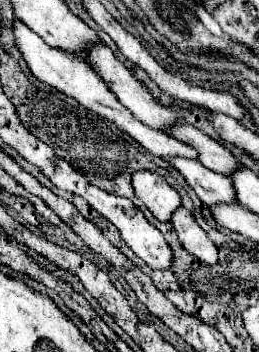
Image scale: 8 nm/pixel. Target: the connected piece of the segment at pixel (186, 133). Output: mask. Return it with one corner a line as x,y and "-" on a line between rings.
183,122
183,126
179,130
175,130
173,136
187,142
189,146
193,146
199,152
199,162
203,166
207,166
209,170
215,170
223,176
231,176
243,168
223,144
219,144
217,140
213,140
199,128
193,128

